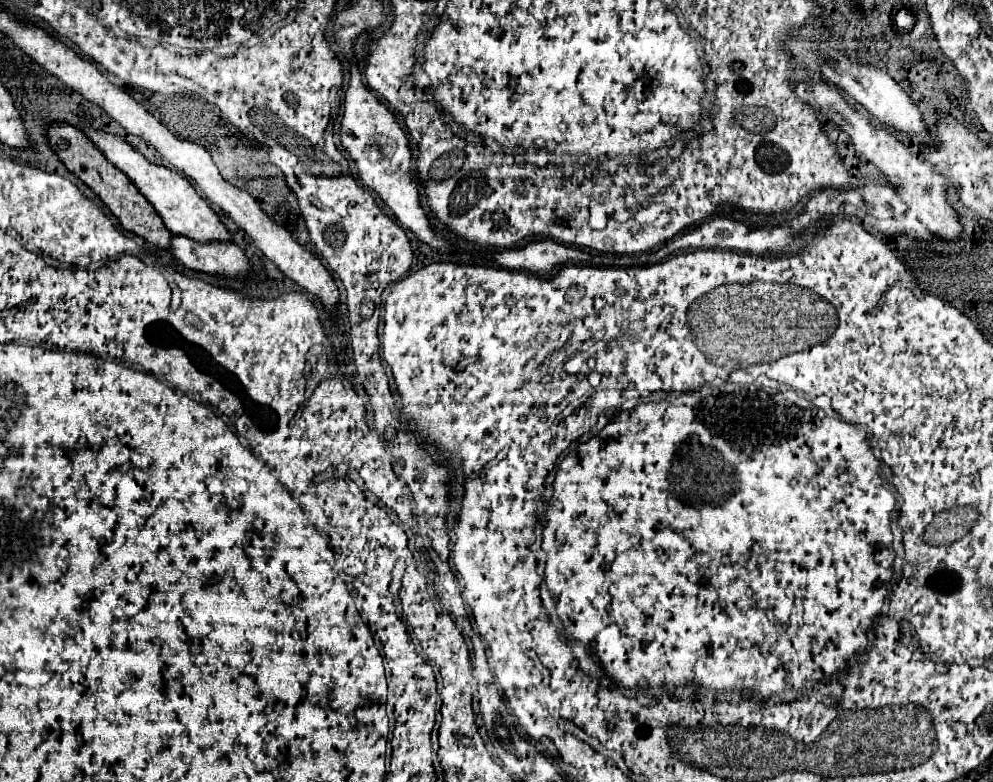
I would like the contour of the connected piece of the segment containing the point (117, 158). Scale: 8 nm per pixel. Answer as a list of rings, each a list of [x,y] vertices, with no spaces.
[[[87,130],[87,136],[105,154],[105,158],[109,158],[109,162],[113,162],[121,172],[125,172],[127,178],[139,188],[139,192],[143,196],[147,196],[147,200],[153,204],[153,208],[157,210],[157,214],[163,218],[165,226],[173,234],[183,234],[195,242],[211,242],[211,240],[231,242],[233,240],[229,230],[225,228],[225,224],[215,214],[215,210],[197,194],[197,190],[181,174],[171,172],[165,166],[155,166],[155,164],[147,162],[143,154],[135,152],[119,136],[113,136],[107,132],[97,132],[97,130]]]

